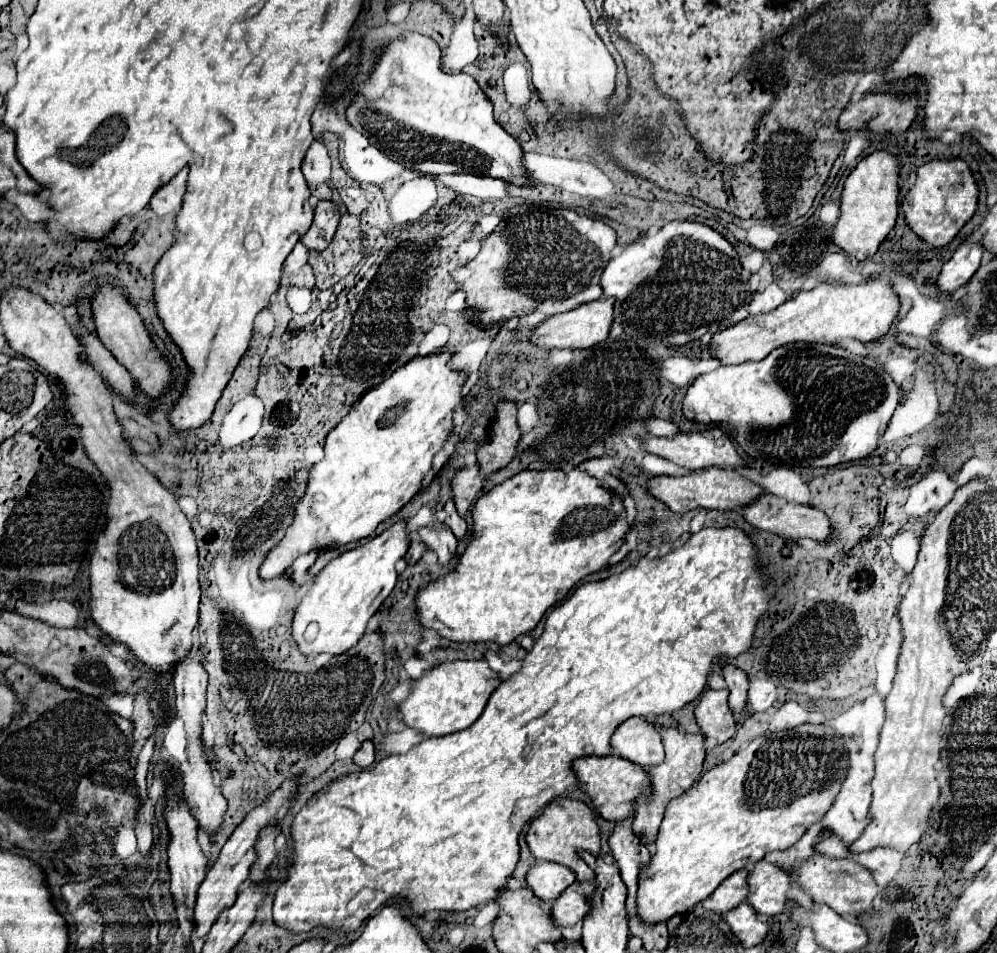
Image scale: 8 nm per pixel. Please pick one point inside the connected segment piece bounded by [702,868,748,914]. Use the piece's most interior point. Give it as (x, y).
(732, 891)

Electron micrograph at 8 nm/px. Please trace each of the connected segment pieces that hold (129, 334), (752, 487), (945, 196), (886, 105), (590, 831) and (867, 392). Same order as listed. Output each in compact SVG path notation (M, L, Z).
M104 286L98 292L96 300L92 302L92 312L94 312L98 338L102 340L102 344L112 352L112 356L140 384L142 392L146 396L156 398L170 380L170 368L168 368L166 360L160 356L160 352L154 348L138 312L128 304L128 300L122 296L122 292L118 288L112 288L112 286Z
M702 468L692 470L684 476L652 476L646 482L646 490L650 496L666 504L672 512L690 512L690 510L736 510L742 504L748 504L754 496L762 494L762 488L744 476L722 470L722 468Z
M932 160L918 168L916 182L902 200L902 210L906 216L906 224L912 228L912 232L920 240L940 248L950 244L960 228L974 216L976 202L978 186L964 160Z
M866 94L860 102L850 104L838 118L838 130L868 130L872 134L908 130L916 116L918 100L898 100L890 94Z
M568 798L552 800L544 808L544 812L530 822L528 832L526 832L526 844L536 860L548 860L548 862L562 864L562 866L570 868L580 882L594 880L594 872L576 854L578 848L600 854L600 834L598 834L598 826L596 826L596 814L584 802L568 800Z
M788 344L788 346L780 346L778 350L770 352L764 360L760 362L746 362L746 364L736 364L736 366L720 366L714 372L702 374L694 380L694 384L686 390L684 398L682 398L682 414L698 424L706 424L706 426L718 426L722 428L750 458L754 460L768 460L776 466L788 466L788 468L798 468L798 466L836 466L836 464L844 464L844 462L852 462L852 460L862 460L866 458L876 446L878 440L882 438L892 412L896 410L900 400L900 392L898 386L890 380L888 374L884 374L880 370L878 364L874 364L870 358L866 356L856 356L852 352L846 352L838 346L828 346L828 344Z

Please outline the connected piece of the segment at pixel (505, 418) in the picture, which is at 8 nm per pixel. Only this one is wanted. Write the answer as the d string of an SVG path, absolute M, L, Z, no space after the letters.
M502 398L498 400L496 418L490 426L490 442L476 446L478 464L484 476L490 476L492 472L496 472L496 468L502 468L502 464L514 458L514 448L520 440L516 414L518 408L514 402L506 402Z

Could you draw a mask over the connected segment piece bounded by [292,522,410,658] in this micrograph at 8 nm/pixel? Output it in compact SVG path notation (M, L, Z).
M396 522L374 540L340 554L318 572L312 588L298 604L292 622L292 638L304 656L340 656L358 644L368 620L382 606L398 580L394 564L406 554L408 542L406 522Z

